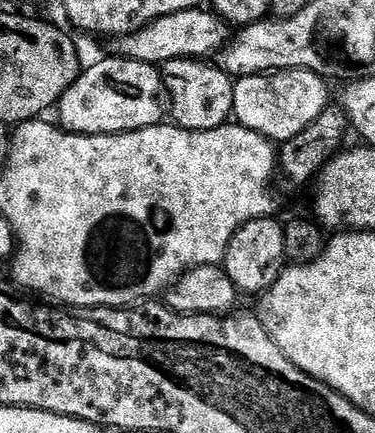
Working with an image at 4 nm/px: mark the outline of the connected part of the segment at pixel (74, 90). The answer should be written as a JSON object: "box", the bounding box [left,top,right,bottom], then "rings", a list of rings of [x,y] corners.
{"box":[57,56,165,134],"rings":[[[114,56],[103,58],[84,69],[79,77],[57,101],[59,122],[66,133],[124,134],[146,126],[160,125],[165,114],[165,82],[152,63],[135,62],[131,58]]]}

